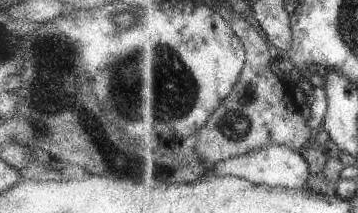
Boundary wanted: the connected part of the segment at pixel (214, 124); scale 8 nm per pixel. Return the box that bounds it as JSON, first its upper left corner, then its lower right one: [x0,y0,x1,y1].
[196,16,316,170]

